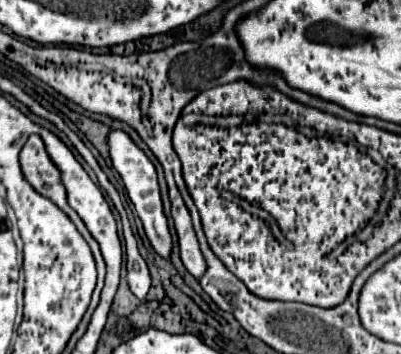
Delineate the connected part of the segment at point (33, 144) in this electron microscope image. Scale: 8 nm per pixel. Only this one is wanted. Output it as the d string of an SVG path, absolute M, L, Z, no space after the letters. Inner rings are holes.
M33 134L27 142L25 142L25 146L23 146L23 150L21 150L21 166L23 166L23 174L25 174L25 178L29 180L29 184L41 194L41 196L45 196L45 198L49 198L49 200L53 200L69 218L71 218L71 222L77 226L77 230L81 232L81 236L87 240L87 244L91 246L91 252L93 252L93 256L95 256L95 262L97 262L97 272L99 272L99 280L97 280L97 288L95 288L95 294L93 294L93 302L91 302L91 310L95 310L95 306L97 306L97 302L99 302L99 294L101 294L101 288L103 288L103 280L105 280L105 262L103 262L103 258L101 258L101 252L99 252L99 244L95 242L95 238L89 234L89 230L85 228L85 224L83 224L83 220L79 218L79 214L69 206L69 202L67 202L67 192L65 192L65 186L63 186L63 182L61 182L61 172L59 172L59 168L55 168L55 164L51 162L51 158L49 158L49 154L47 154L47 150L45 150L45 144L43 144L43 140L37 136L37 134Z

